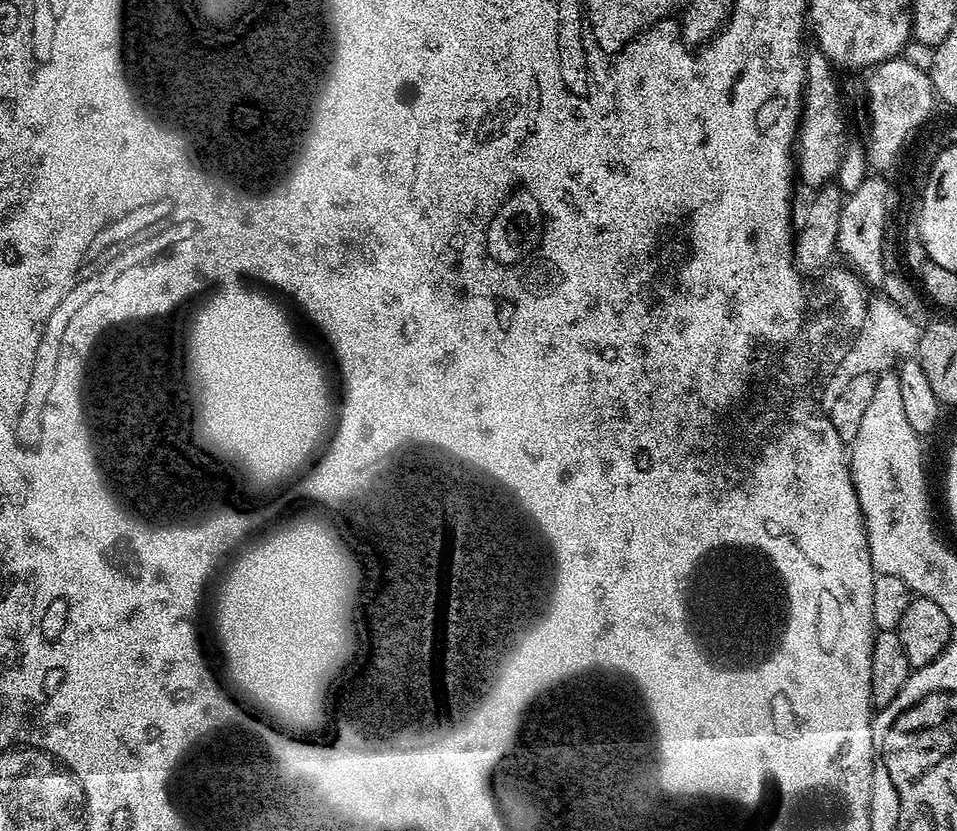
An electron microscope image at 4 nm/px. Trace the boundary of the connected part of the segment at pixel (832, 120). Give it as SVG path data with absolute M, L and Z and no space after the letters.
M820 51L807 53L804 65L804 110L800 114L800 127L796 134L794 168L799 183L801 180L809 190L816 190L835 177L846 147L844 116L840 113L840 88L832 75L832 63Z

